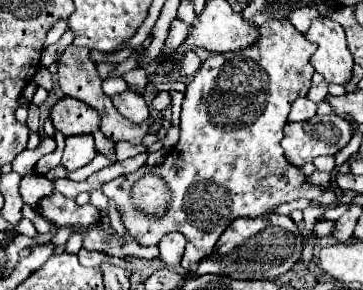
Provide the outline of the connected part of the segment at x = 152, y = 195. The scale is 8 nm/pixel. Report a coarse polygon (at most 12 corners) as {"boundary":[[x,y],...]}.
{"boundary":[[157,175],[133,187],[137,207],[161,213],[169,193]]}

